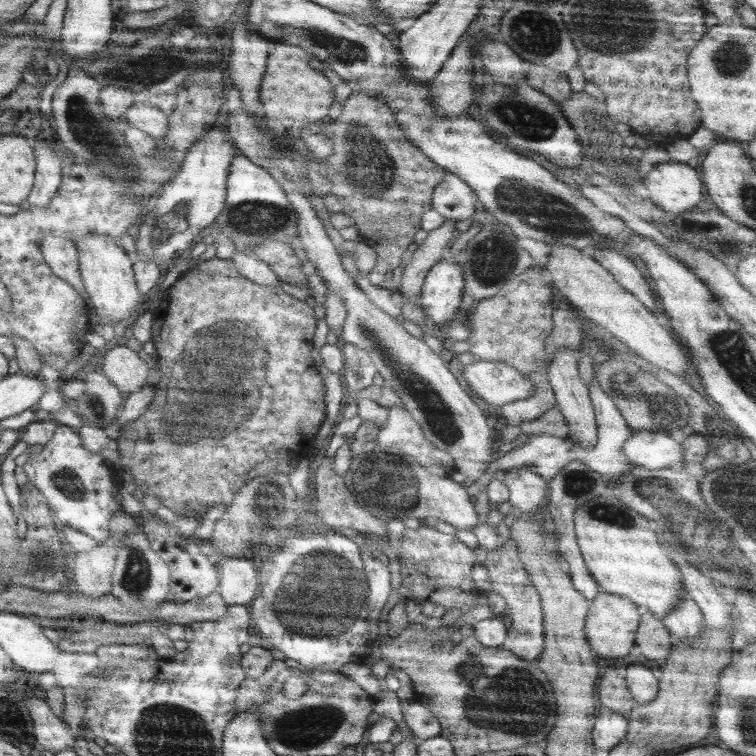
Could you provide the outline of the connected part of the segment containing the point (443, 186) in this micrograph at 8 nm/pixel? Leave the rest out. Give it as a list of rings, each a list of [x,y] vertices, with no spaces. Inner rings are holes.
[[[447,172],[434,187],[431,209],[446,219],[464,221],[472,217],[475,212],[472,191],[461,178]]]

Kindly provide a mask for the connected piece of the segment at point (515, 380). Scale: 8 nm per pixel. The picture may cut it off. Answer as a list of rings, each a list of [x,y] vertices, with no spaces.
[[[474,362],[464,367],[459,377],[476,396],[482,398],[483,404],[495,408],[496,413],[501,406],[529,397],[536,388],[527,381],[526,375],[504,362]]]

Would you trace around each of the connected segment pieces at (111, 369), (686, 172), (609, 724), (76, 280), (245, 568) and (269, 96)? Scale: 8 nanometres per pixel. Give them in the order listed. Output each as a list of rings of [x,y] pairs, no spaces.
[[[110,344],[102,353],[102,372],[123,394],[136,392],[146,384],[148,364],[138,356],[138,352],[126,346]]]
[[[656,161],[641,182],[648,188],[650,200],[672,216],[696,209],[706,196],[700,171],[679,162]]]
[[[602,708],[598,712],[596,722],[592,730],[592,740],[595,750],[600,754],[611,752],[612,748],[624,739],[627,734],[628,718],[618,712],[610,712],[610,709]]]
[[[46,234],[42,238],[42,255],[57,278],[68,282],[82,297],[86,295],[78,262],[78,249],[72,242],[64,238],[56,238],[54,234]]]
[[[209,541],[201,543],[200,548],[219,568],[217,593],[222,600],[229,606],[248,605],[259,591],[257,561],[251,557],[244,559],[219,557]]]
[[[281,42],[272,45],[259,94],[266,120],[277,127],[297,131],[309,124],[327,120],[330,106],[335,99],[334,87],[322,71],[310,66],[308,61],[312,55],[300,47]]]

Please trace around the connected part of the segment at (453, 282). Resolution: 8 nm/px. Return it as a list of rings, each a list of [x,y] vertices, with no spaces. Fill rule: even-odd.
[[[440,260],[433,266],[422,286],[419,302],[427,325],[436,327],[453,320],[462,302],[464,284],[460,263]]]

